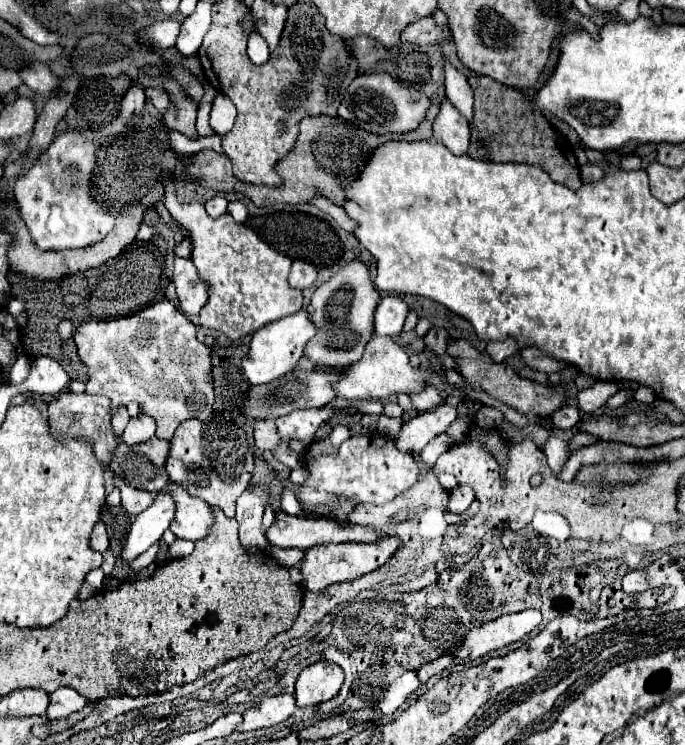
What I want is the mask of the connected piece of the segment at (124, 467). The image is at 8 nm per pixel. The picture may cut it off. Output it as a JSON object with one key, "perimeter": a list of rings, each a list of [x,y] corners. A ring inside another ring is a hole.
{"perimeter":[[[152,438],[148,442],[136,446],[118,444],[116,454],[112,456],[110,470],[116,476],[124,476],[130,486],[148,492],[160,492],[168,484],[166,458],[168,458],[170,442]]]}

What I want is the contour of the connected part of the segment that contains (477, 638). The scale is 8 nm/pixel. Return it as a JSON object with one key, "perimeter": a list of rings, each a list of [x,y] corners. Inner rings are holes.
{"perimeter":[[[522,610],[516,614],[500,616],[492,622],[474,628],[465,637],[464,643],[470,648],[470,660],[476,660],[490,650],[498,650],[518,642],[522,636],[530,634],[542,622],[538,610]]]}

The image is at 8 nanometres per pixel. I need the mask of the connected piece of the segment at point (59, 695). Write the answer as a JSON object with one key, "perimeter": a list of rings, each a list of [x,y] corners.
{"perimeter":[[[60,686],[58,690],[48,694],[50,704],[46,710],[46,718],[48,720],[58,720],[58,718],[66,718],[72,712],[84,708],[88,704],[88,700],[84,700],[76,690],[68,688],[68,686]]]}

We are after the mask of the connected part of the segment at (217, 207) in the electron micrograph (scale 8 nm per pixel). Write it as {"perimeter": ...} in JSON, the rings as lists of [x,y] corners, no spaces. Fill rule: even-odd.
{"perimeter":[[[214,196],[214,198],[210,198],[208,202],[206,202],[206,212],[214,218],[218,218],[222,212],[226,212],[226,204],[228,204],[228,200],[224,198],[224,196]]]}

